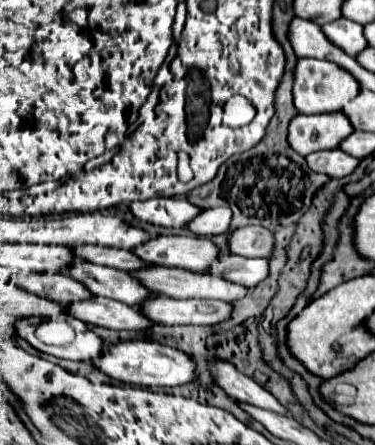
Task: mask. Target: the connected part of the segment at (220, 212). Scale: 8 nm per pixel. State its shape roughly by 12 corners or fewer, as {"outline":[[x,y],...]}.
{"outline":[[205,209],[189,229],[209,237],[231,231],[231,211]]}

